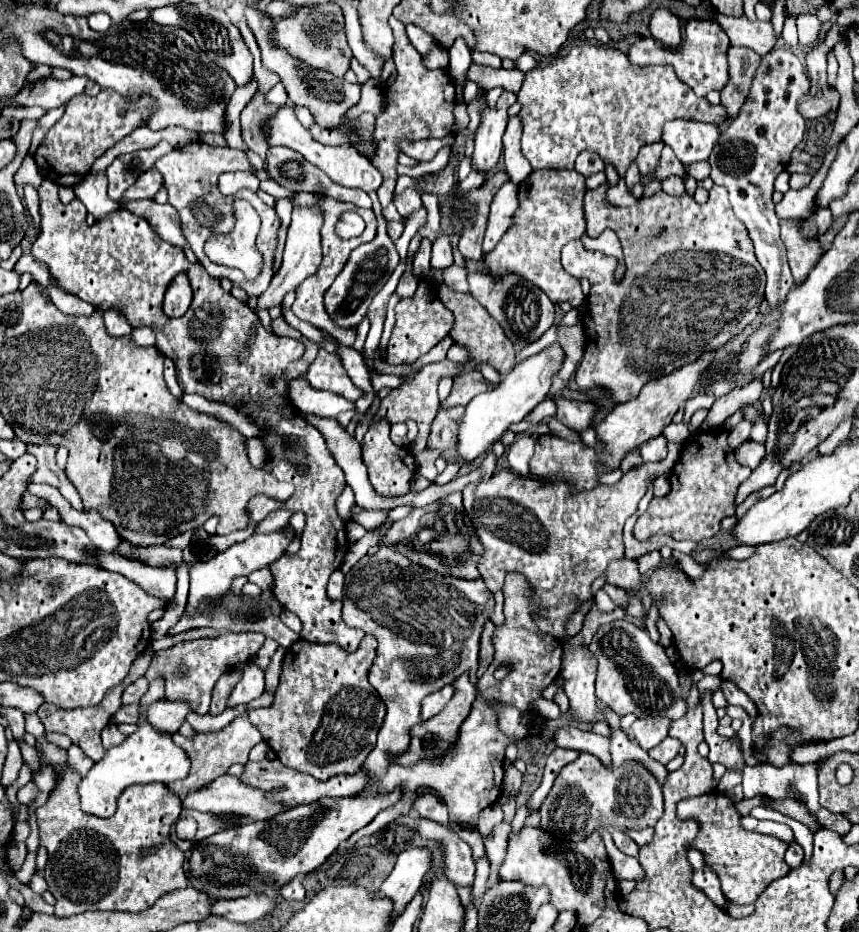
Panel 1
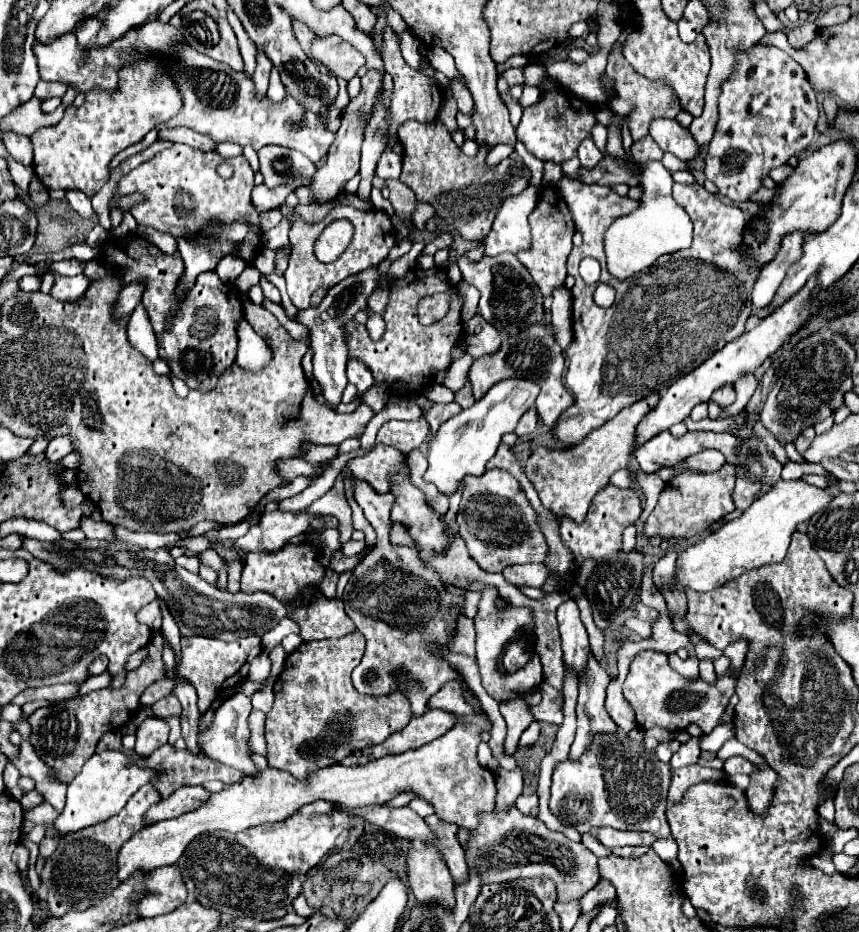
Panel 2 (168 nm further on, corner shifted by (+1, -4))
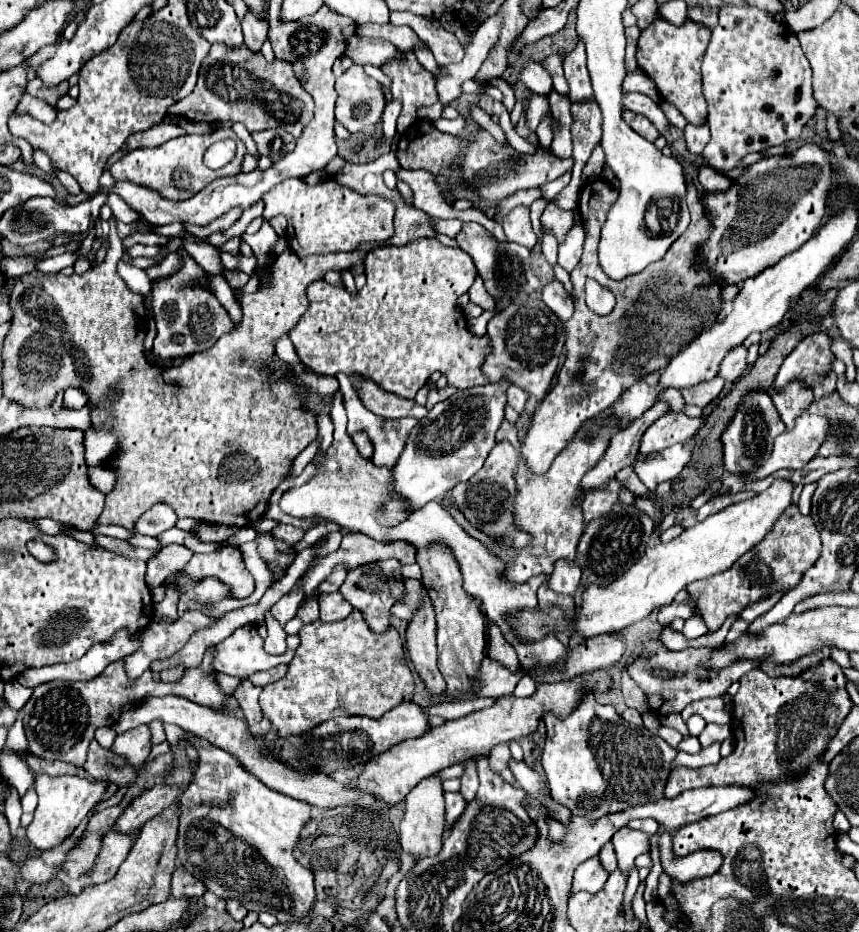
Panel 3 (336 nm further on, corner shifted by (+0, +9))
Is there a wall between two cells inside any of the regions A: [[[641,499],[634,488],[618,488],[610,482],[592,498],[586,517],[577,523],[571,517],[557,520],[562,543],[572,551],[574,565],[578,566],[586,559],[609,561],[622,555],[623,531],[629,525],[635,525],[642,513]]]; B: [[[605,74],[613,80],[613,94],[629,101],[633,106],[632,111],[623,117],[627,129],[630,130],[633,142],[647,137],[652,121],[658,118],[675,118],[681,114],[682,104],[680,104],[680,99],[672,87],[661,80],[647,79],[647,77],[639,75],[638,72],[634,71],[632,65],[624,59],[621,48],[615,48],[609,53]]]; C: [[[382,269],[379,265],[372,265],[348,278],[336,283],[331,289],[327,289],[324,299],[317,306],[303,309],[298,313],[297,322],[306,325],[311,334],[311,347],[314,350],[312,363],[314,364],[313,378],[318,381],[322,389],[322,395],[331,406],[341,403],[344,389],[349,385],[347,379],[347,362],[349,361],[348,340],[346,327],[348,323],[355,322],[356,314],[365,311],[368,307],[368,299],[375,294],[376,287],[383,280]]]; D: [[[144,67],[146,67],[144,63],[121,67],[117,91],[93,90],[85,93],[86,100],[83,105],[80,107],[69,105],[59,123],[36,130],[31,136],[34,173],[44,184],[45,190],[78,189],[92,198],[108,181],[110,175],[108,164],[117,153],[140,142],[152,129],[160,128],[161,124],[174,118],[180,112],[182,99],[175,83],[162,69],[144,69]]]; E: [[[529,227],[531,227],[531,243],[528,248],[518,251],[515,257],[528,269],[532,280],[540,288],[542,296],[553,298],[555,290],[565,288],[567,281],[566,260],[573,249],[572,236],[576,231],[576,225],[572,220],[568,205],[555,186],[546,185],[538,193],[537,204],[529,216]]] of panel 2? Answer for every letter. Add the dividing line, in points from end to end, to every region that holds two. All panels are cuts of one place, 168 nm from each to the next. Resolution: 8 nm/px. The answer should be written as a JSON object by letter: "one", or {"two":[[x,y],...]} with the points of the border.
{"A":"one","B":"one","C":"one","D":"one","E":"one"}

